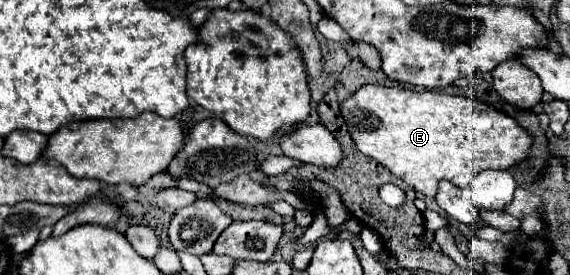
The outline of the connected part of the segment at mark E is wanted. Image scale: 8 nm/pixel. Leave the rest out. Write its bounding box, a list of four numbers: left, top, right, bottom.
[341,85,533,197]

